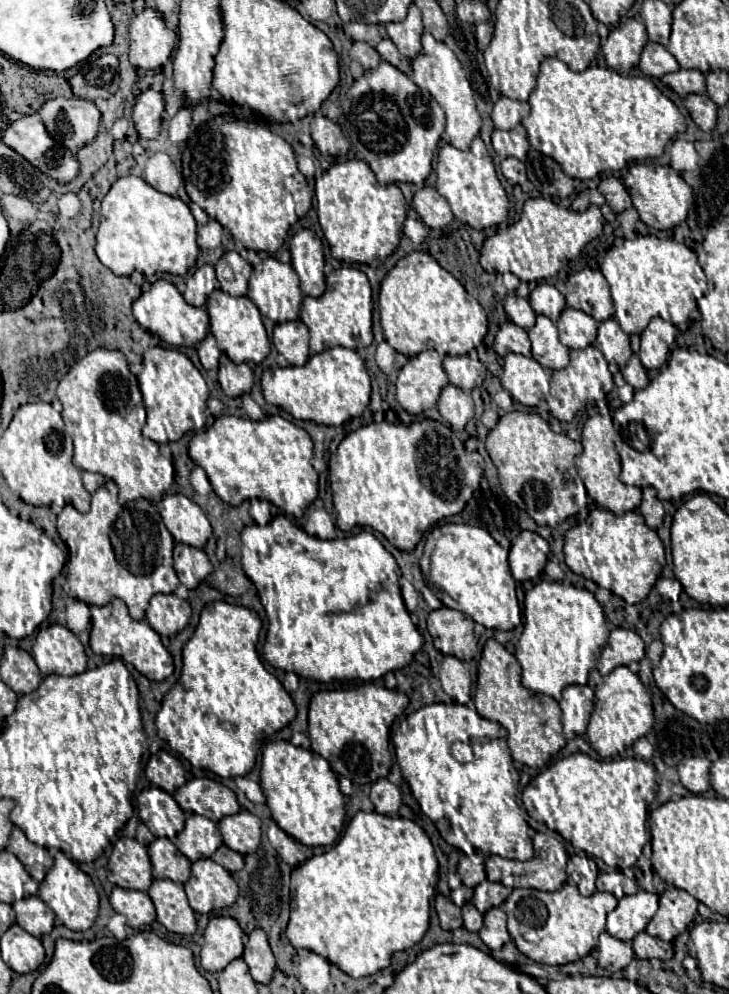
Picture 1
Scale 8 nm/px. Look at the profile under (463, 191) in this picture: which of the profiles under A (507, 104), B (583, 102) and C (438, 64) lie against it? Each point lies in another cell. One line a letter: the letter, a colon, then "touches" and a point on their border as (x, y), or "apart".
A: apart
B: apart
C: touches (459, 148)

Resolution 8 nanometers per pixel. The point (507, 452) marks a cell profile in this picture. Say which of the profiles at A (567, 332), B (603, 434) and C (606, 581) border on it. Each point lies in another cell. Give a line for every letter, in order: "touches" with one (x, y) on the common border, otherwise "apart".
A: apart
B: touches (577, 470)
C: touches (586, 518)

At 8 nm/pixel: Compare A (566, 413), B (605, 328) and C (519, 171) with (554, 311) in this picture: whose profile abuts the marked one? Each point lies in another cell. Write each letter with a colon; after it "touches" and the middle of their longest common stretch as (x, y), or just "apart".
A: apart
B: apart
C: apart

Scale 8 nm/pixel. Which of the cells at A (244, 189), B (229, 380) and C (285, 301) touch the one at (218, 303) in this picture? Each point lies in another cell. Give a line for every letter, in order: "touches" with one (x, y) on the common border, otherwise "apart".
A: apart
B: touches (235, 362)
C: touches (255, 305)

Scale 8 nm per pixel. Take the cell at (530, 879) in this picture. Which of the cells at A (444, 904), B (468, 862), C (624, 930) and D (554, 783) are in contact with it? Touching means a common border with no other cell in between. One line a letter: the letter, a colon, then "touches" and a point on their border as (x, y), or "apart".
A: apart
B: touches (485, 869)
C: apart
D: touches (558, 836)

